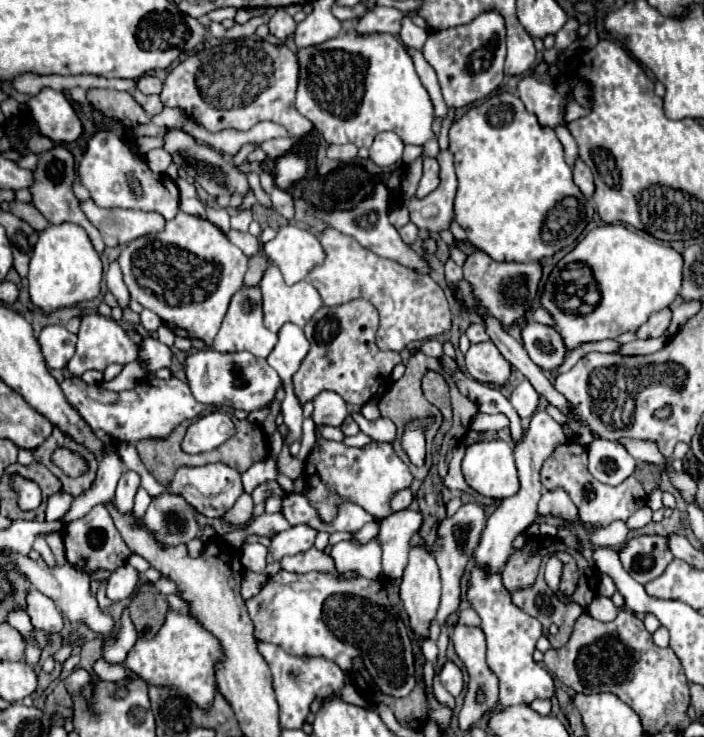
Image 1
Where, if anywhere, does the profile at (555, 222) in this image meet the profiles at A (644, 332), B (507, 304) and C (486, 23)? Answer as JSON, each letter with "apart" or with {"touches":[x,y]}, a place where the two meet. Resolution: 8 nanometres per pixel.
{"A":"apart","B":{"touches":[504,261]},"C":{"touches":[481,100]}}

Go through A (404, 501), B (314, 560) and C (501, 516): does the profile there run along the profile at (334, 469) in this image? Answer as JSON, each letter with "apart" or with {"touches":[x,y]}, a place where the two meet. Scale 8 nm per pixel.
{"A":{"touches":[392,495]},"B":"apart","C":"apart"}

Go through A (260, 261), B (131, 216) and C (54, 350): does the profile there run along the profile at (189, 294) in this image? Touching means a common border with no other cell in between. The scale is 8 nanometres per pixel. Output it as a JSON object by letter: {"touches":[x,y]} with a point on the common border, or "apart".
{"A":{"touches":[246,270]},"B":{"touches":[144,235]},"C":"apart"}

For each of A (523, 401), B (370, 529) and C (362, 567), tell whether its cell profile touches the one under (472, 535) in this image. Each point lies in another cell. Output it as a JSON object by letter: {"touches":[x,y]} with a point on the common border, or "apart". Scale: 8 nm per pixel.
{"A":"apart","B":"apart","C":"apart"}

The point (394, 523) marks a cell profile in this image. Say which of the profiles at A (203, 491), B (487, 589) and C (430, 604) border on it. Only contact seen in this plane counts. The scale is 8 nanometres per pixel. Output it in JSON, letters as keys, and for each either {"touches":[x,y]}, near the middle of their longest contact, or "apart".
{"A":"apart","B":"apart","C":{"touches":[407,563]}}

